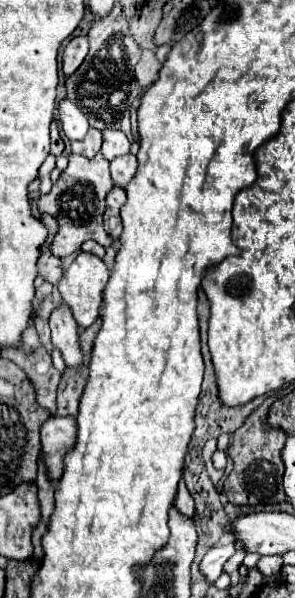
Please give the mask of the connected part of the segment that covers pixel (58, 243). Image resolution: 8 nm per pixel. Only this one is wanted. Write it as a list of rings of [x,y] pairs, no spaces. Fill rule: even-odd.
[[[70,154],[68,168],[60,174],[58,182],[52,186],[52,190],[38,200],[38,210],[48,212],[58,218],[60,222],[60,232],[56,234],[52,242],[52,252],[60,258],[76,252],[86,240],[96,240],[104,248],[114,244],[114,238],[102,228],[102,214],[106,210],[106,194],[114,186],[108,170],[108,160],[98,154],[94,158],[82,158],[78,154]]]

